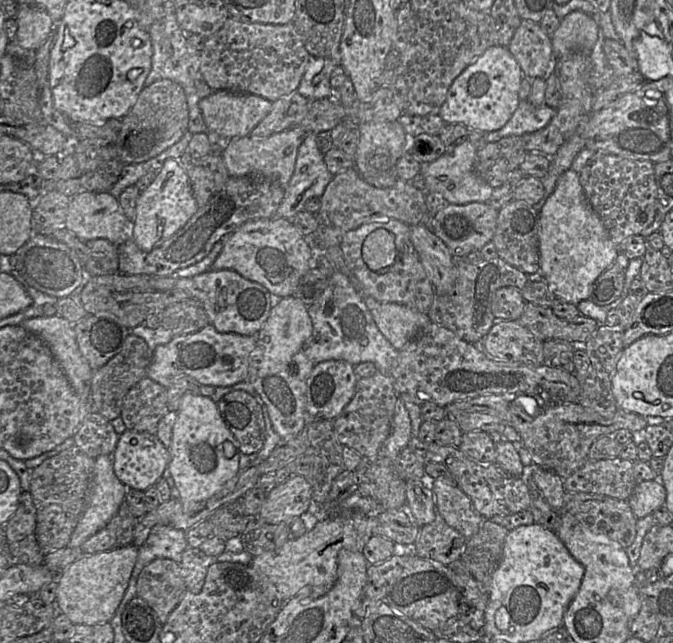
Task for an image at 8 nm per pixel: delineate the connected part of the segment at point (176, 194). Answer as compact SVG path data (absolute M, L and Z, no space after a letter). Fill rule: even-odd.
M168 158L157 172L154 180L140 192L136 201L133 221L133 240L143 251L149 252L157 242L162 242L180 228L198 209L189 178L179 160Z

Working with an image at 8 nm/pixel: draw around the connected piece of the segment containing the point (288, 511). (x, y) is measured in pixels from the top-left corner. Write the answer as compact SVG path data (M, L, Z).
M290 476L283 484L276 485L266 496L258 517L271 524L290 525L294 519L307 512L312 503L312 487L303 476Z

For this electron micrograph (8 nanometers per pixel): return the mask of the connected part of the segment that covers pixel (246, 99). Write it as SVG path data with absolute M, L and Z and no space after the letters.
M214 91L199 102L211 138L249 135L272 109L270 100L249 93Z

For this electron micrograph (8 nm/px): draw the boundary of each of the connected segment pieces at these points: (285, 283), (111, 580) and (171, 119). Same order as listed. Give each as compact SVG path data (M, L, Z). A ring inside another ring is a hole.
M281 217L248 221L222 238L223 247L211 269L230 269L261 284L271 294L292 296L300 278L314 265L316 251L292 222Z
M133 544L113 550L83 555L57 576L55 605L73 625L94 626L108 623L119 606L127 588L138 555Z
M171 79L154 81L141 90L135 104L121 122L120 132L113 143L121 162L124 165L136 164L156 157L188 131L189 113L184 89Z

